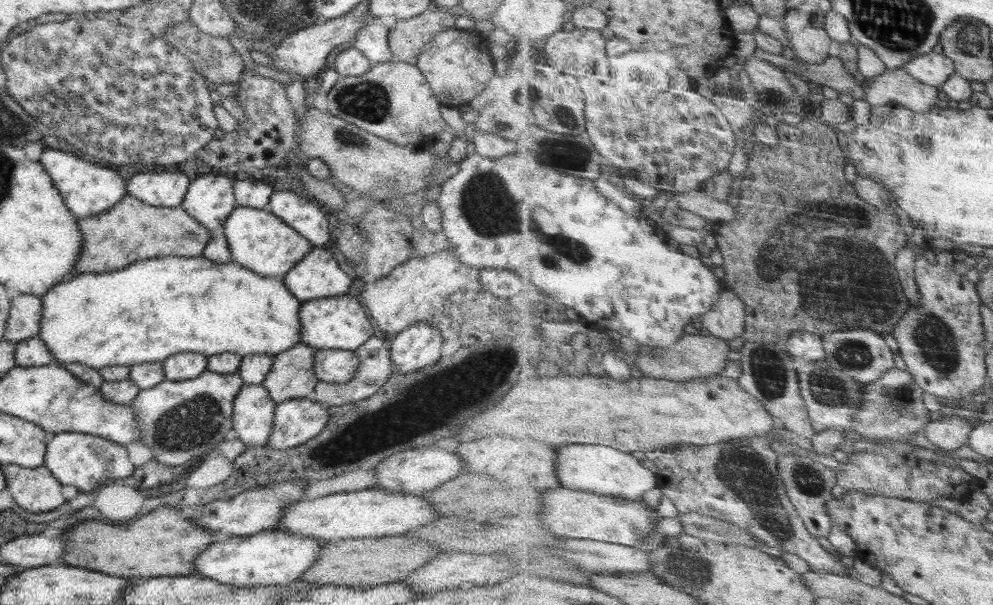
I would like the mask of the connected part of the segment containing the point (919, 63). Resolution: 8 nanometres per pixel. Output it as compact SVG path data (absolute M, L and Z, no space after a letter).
M932 52L910 62L905 68L926 84L943 87L957 73L957 65L945 53Z

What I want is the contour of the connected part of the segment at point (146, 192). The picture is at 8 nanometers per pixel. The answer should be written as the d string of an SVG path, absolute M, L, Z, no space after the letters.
M148 171L132 176L126 184L128 194L155 207L181 206L190 179L185 174L165 171Z

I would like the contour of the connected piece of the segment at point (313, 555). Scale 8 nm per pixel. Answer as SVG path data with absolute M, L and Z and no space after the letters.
M274 529L251 536L221 538L196 556L194 570L196 574L237 587L290 584L314 564L314 560L318 558L318 552L324 548L324 541L326 540L310 536L305 538Z

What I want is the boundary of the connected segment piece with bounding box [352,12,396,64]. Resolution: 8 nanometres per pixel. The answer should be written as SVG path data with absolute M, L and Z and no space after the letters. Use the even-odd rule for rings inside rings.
M369 12L363 21L365 26L354 36L352 46L362 52L371 64L395 61L389 48L389 29Z

